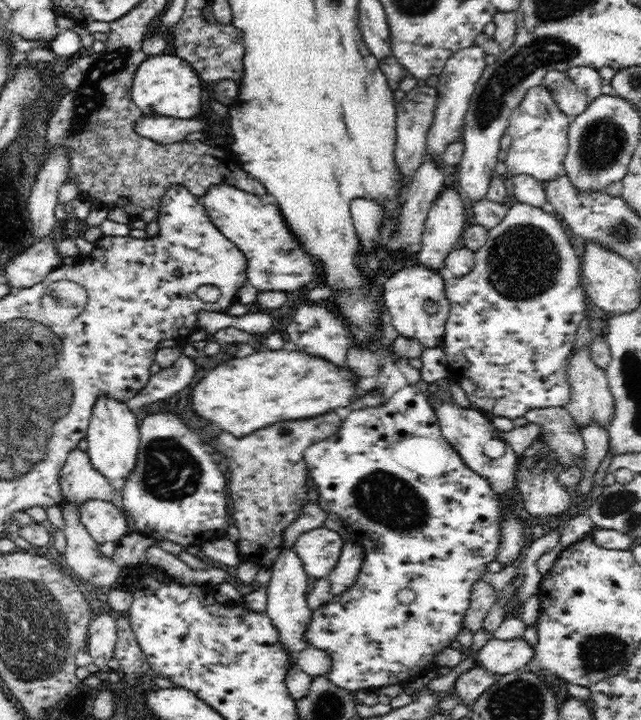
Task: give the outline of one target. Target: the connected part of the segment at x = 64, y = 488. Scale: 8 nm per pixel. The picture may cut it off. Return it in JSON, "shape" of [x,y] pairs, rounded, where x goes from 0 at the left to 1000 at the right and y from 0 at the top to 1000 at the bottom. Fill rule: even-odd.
{"shape":[[[122,621],[112,624],[103,635],[92,667],[97,703],[103,703],[106,697],[126,703],[147,693],[172,697],[193,713],[201,735],[212,738],[209,721],[195,708],[190,683],[181,682],[165,663],[147,650],[136,628]]]}

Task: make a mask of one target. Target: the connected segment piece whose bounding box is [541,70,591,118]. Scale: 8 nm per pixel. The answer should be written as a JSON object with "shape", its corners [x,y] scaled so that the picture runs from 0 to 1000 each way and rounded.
{"shape":[[[858,97],[846,110],[869,149],[889,164],[902,161],[920,144],[916,135],[889,110],[883,99]]]}

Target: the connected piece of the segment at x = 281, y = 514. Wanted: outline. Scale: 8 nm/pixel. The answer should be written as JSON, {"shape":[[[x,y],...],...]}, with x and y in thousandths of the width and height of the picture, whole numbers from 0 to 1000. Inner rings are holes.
{"shape":[[[518,572],[487,583],[424,589],[381,608],[343,600],[331,611],[331,619],[356,642],[354,682],[362,699],[360,725],[374,739],[374,750],[368,756],[378,779],[396,781],[404,789],[423,789],[443,761],[443,736],[465,721],[471,706],[482,697],[485,668],[473,638],[474,625],[521,603],[530,589],[534,583]]]}

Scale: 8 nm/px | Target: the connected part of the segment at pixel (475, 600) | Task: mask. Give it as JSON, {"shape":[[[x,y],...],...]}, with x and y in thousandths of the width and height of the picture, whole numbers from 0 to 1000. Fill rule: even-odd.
{"shape":[[[749,804],[736,814],[736,828],[733,828],[733,840],[721,872],[727,871],[738,881],[752,874],[752,867],[758,856],[766,850],[768,842],[775,835],[774,819],[768,811]]]}

